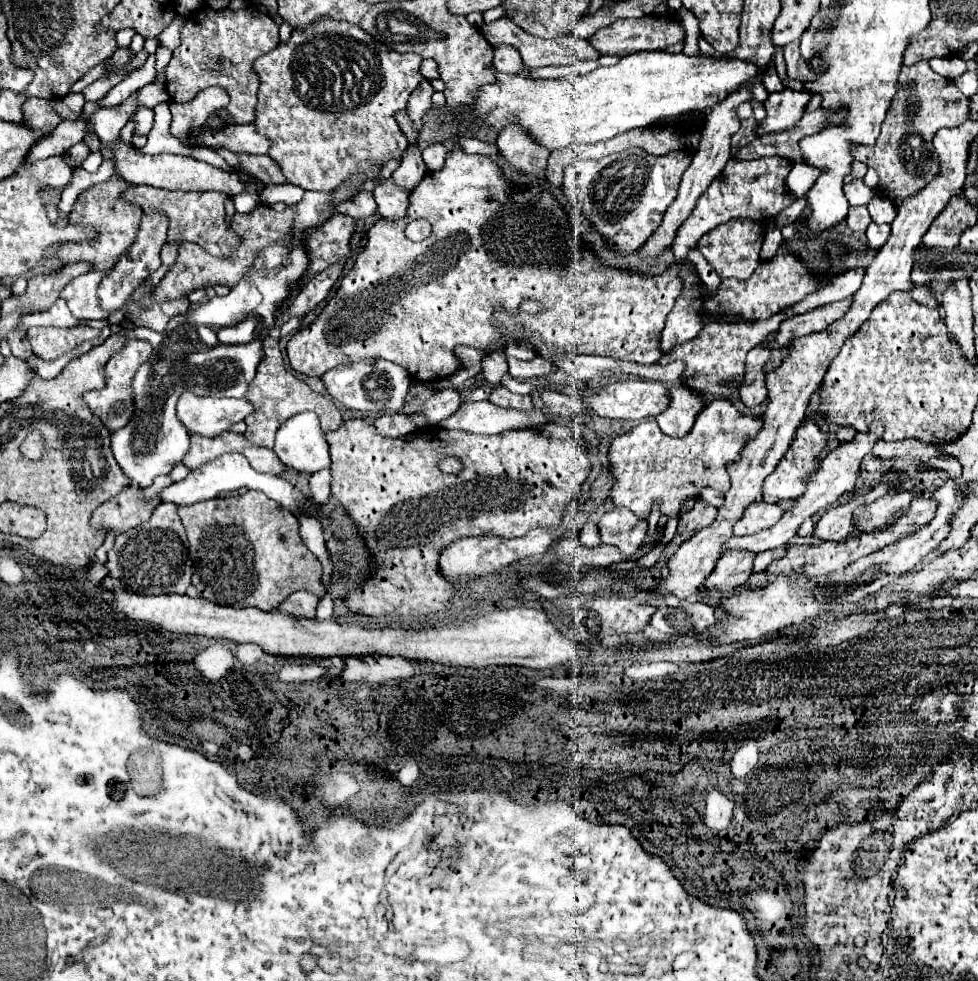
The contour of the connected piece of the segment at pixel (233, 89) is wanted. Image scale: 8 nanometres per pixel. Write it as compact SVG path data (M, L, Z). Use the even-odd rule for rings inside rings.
M256 6L254 10L202 8L200 12L192 14L182 28L182 44L174 50L172 60L166 66L166 90L172 102L184 104L188 100L194 100L194 96L204 88L222 86L230 96L230 104L226 108L230 118L224 120L222 126L252 122L258 100L256 94L260 88L260 80L252 64L258 56L270 52L278 44L280 36L276 22Z

